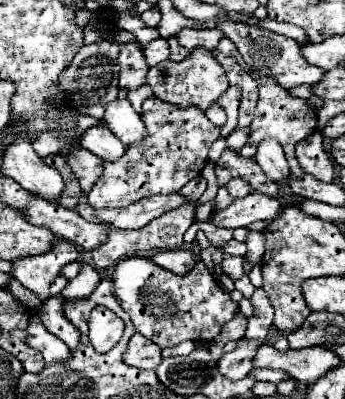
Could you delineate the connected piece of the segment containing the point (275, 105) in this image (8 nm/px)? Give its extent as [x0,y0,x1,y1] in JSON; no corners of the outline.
[247,77,317,179]

